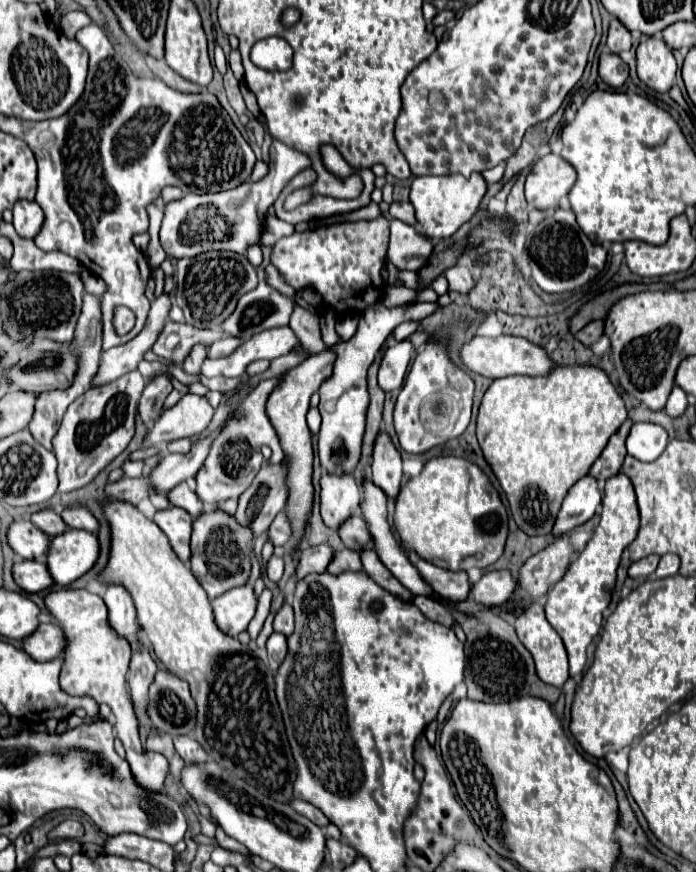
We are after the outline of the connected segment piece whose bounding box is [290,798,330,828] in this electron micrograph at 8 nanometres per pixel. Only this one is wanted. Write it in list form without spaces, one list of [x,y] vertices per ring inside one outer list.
[[[294,798],[290,801],[290,805],[300,814],[306,816],[320,828],[325,828],[330,822],[324,814],[309,802]]]

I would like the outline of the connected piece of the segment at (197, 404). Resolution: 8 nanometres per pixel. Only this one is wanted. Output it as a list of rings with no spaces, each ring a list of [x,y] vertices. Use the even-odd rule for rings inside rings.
[[[184,394],[176,406],[166,410],[150,428],[146,444],[168,444],[178,438],[192,438],[202,434],[214,416],[214,408],[206,396]]]

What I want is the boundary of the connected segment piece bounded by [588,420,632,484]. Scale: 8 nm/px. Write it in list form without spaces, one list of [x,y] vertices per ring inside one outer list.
[[[626,420],[614,434],[612,438],[608,440],[606,448],[602,450],[602,454],[598,456],[598,460],[594,462],[594,468],[590,468],[590,476],[596,478],[600,484],[606,482],[608,478],[620,474],[622,470],[622,460],[626,458],[626,438],[628,438],[628,432],[632,428],[632,420]]]

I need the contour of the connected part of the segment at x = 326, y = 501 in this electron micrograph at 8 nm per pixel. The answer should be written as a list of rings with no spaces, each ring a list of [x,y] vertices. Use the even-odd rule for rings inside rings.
[[[330,474],[320,476],[320,514],[326,526],[338,530],[354,512],[358,512],[362,494],[352,474]]]

